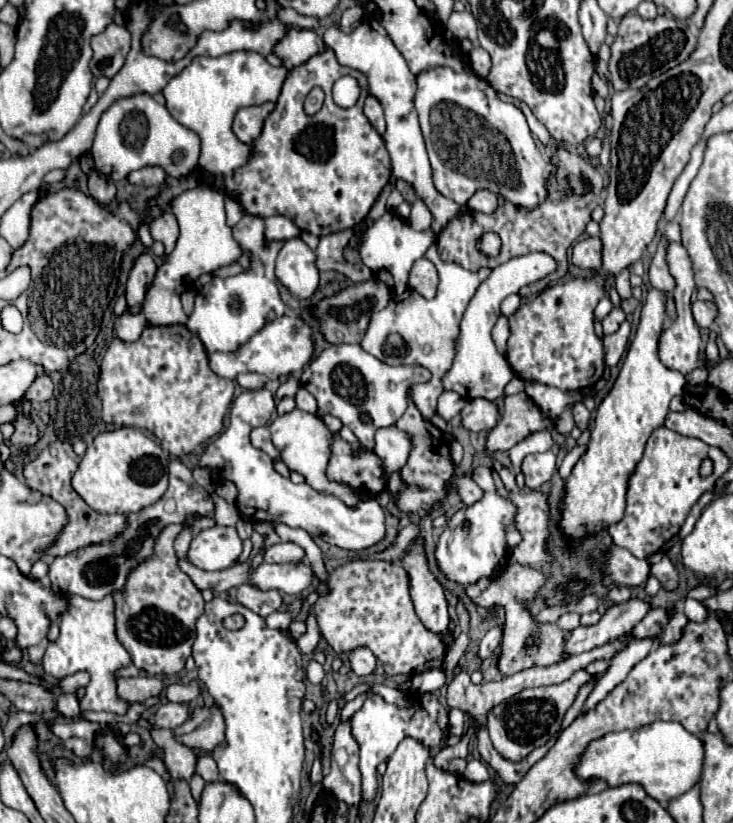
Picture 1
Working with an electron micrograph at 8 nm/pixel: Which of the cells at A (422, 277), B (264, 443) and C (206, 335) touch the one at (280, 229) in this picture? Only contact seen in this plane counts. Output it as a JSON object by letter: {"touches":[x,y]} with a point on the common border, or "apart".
{"A":"apart","B":"apart","C":{"touches":[263,236]}}

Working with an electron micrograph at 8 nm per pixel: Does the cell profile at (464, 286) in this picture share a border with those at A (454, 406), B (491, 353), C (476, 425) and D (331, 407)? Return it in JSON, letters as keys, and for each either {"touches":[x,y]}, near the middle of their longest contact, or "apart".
{"A":{"touches":[437,401]},"B":{"touches":[458,330]},"C":"apart","D":{"touches":[399,365]}}

